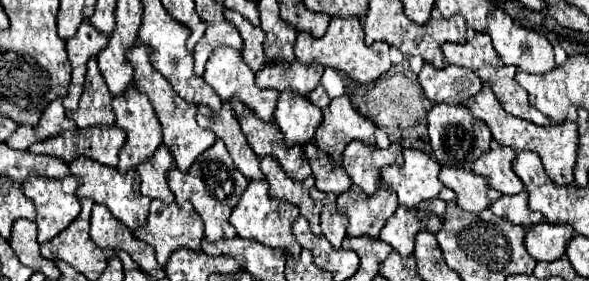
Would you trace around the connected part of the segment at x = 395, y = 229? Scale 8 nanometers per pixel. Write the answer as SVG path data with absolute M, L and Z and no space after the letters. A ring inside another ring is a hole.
M398 208L390 216L390 222L386 222L386 226L382 228L380 238L386 244L390 244L400 256L412 256L414 240L418 232L428 230L430 234L436 234L438 228L442 228L442 222L436 218L438 212L432 208L426 208L426 212L432 212L432 216L420 220L420 218L414 218L414 214L410 214L408 210Z

